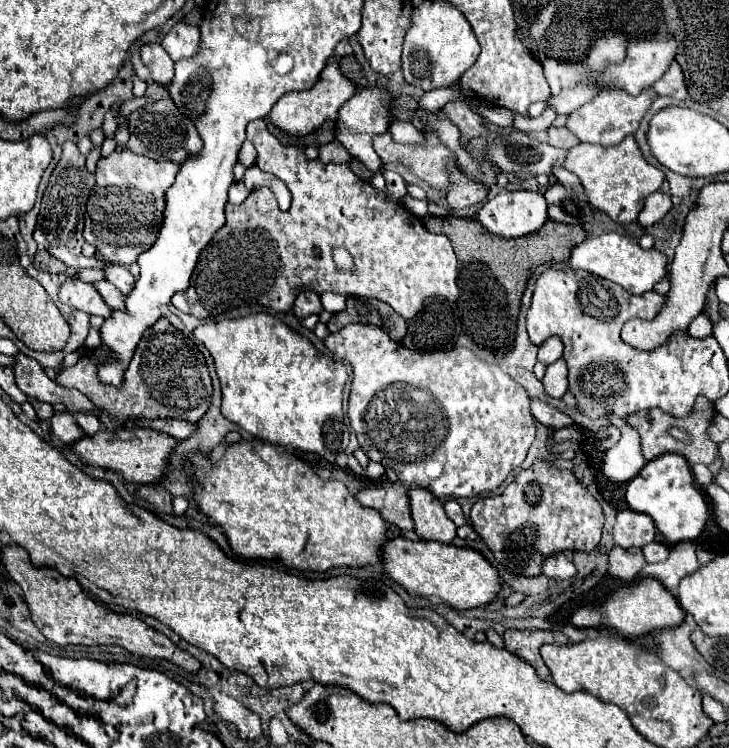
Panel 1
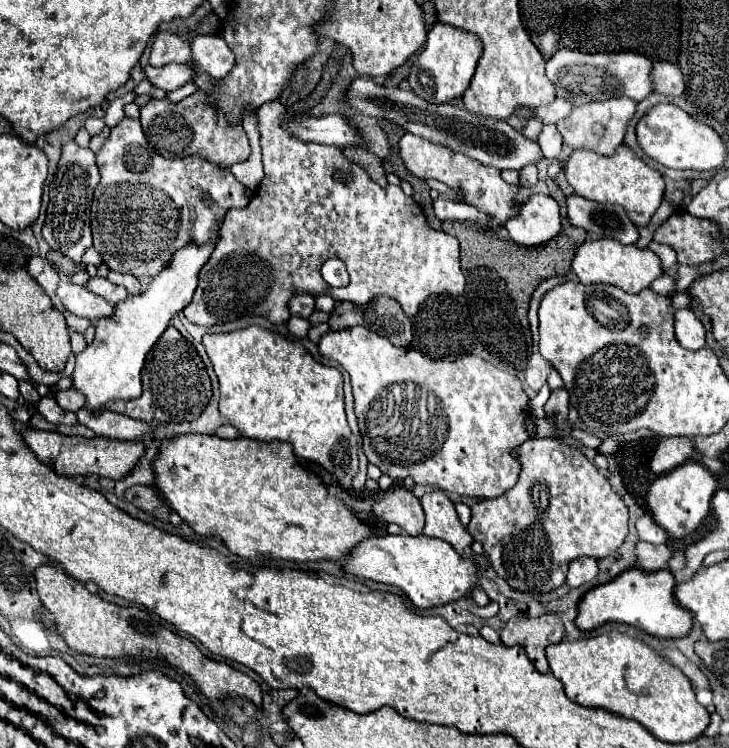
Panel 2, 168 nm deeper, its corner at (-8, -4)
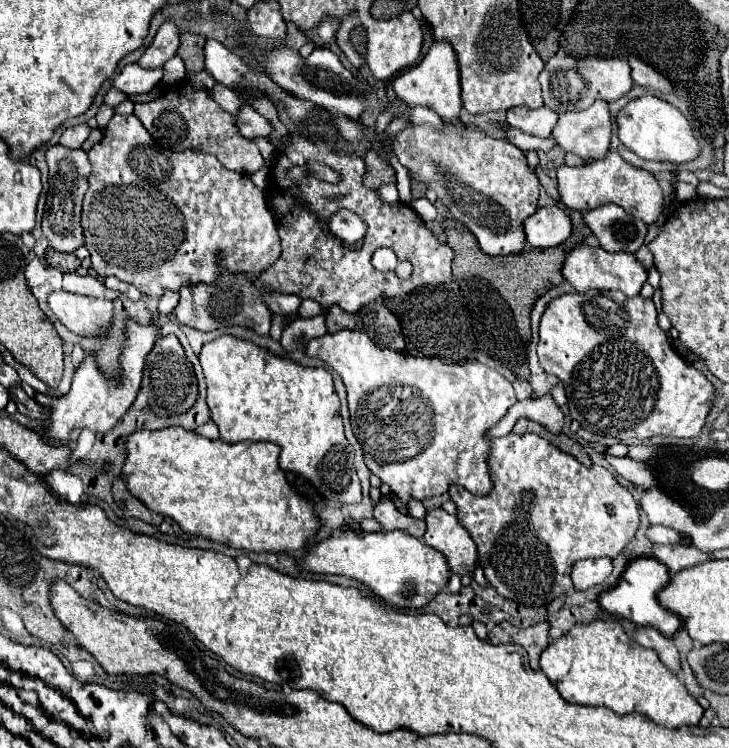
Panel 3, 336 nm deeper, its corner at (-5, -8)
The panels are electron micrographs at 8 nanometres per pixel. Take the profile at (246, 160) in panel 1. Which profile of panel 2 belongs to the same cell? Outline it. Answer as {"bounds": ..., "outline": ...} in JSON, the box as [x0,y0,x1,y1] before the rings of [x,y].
{"bounds":[140,90,250,168],"outline":[[[202,90],[180,102],[152,98],[140,108],[140,122],[150,146],[164,158],[184,158],[198,154],[218,166],[230,168],[232,164],[246,162],[250,156],[250,144],[242,126],[230,124],[218,102]]]}

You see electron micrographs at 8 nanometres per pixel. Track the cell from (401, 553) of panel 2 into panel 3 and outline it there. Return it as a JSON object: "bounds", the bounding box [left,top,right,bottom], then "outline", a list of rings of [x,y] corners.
{"bounds":[301,530,451,608],"outline":[[[345,530],[337,536],[331,536],[319,544],[315,544],[305,558],[301,558],[301,568],[307,572],[319,572],[319,574],[341,574],[347,578],[355,578],[363,584],[367,584],[379,598],[385,602],[399,606],[399,608],[421,608],[429,604],[441,590],[445,590],[451,570],[447,560],[441,552],[427,546],[423,540],[409,536],[407,532],[351,532]]]}

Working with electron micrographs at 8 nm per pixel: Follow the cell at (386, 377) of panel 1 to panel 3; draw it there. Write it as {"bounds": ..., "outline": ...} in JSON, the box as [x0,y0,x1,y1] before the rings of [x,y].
{"bounds":[305,330,517,502],"outline":[[[341,330],[313,338],[305,352],[307,356],[325,360],[343,378],[353,432],[363,446],[365,464],[375,476],[381,478],[381,482],[389,484],[391,492],[403,502],[409,498],[425,500],[431,496],[443,496],[453,484],[467,488],[475,496],[487,496],[493,490],[487,464],[491,440],[485,434],[517,402],[511,382],[507,382],[499,372],[481,362],[445,364],[439,358],[415,358],[407,352],[379,348],[359,330]]]}

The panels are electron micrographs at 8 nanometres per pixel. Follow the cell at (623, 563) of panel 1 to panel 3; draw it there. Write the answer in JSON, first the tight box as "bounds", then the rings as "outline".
{"bounds":[653,544,709,574],"outline":[[[675,544],[675,546],[653,546],[653,558],[659,560],[661,564],[665,564],[669,568],[671,574],[677,574],[685,568],[691,568],[699,562],[705,562],[709,554],[703,554],[703,552],[695,552],[695,548],[691,546],[681,546],[681,544]]]}

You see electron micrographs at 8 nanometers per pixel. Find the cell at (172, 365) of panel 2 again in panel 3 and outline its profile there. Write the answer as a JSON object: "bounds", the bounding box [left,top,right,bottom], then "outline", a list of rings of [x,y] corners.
{"bounds":[141,334,199,416],"outline":[[[175,334],[161,336],[153,350],[147,354],[145,370],[143,370],[143,384],[141,392],[147,396],[147,406],[157,416],[173,416],[173,414],[185,414],[193,408],[197,402],[199,390],[197,390],[197,376],[193,372],[193,364],[185,356],[185,350]]]}

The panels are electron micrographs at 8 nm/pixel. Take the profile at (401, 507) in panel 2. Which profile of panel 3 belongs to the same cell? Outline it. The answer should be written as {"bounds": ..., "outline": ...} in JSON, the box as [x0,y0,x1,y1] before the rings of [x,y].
{"bounds":[375,498,425,538],"outline":[[[381,498],[375,504],[375,520],[383,526],[383,530],[401,530],[415,538],[421,538],[425,532],[425,520],[417,520],[397,508],[391,498]]]}

